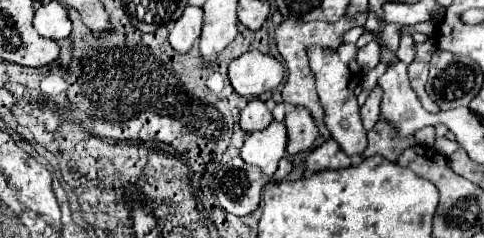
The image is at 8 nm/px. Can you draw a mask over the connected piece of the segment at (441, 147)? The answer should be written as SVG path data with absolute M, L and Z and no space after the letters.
M439 124L437 126L437 138L433 148L440 154L448 157L459 148L459 145L455 141L446 139L445 133L447 133L447 126L445 124Z

